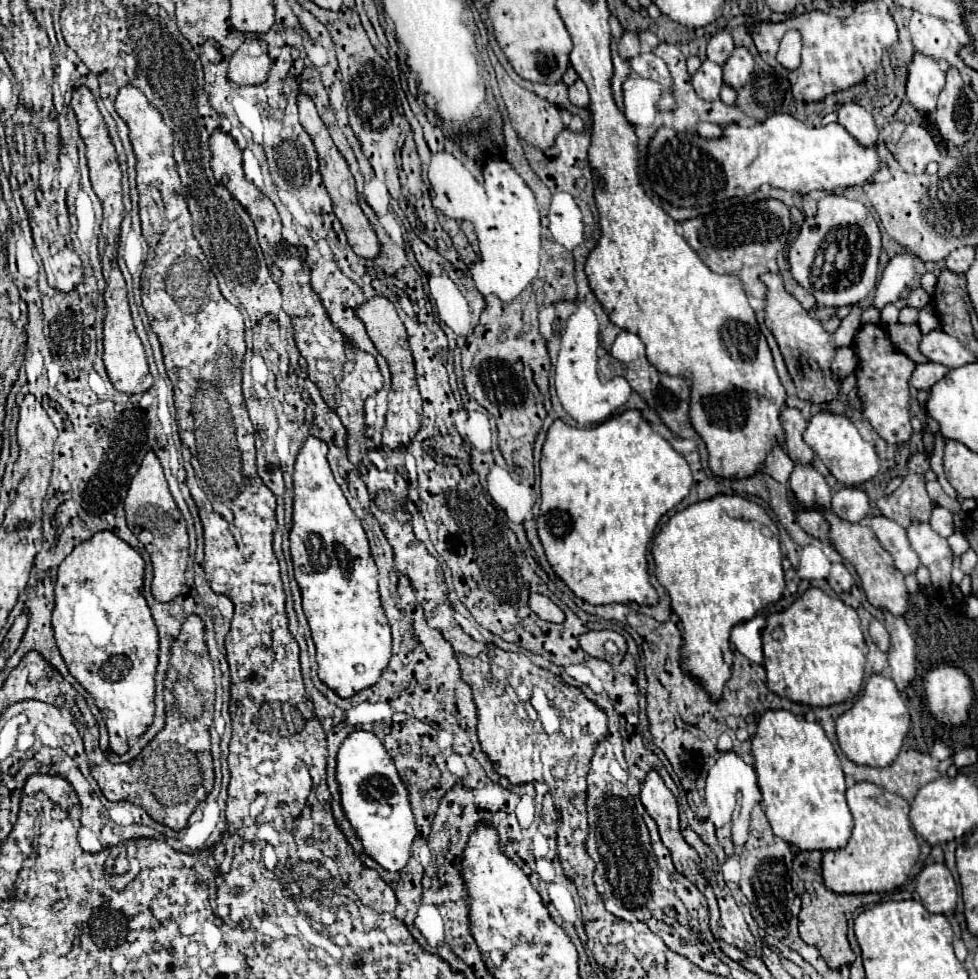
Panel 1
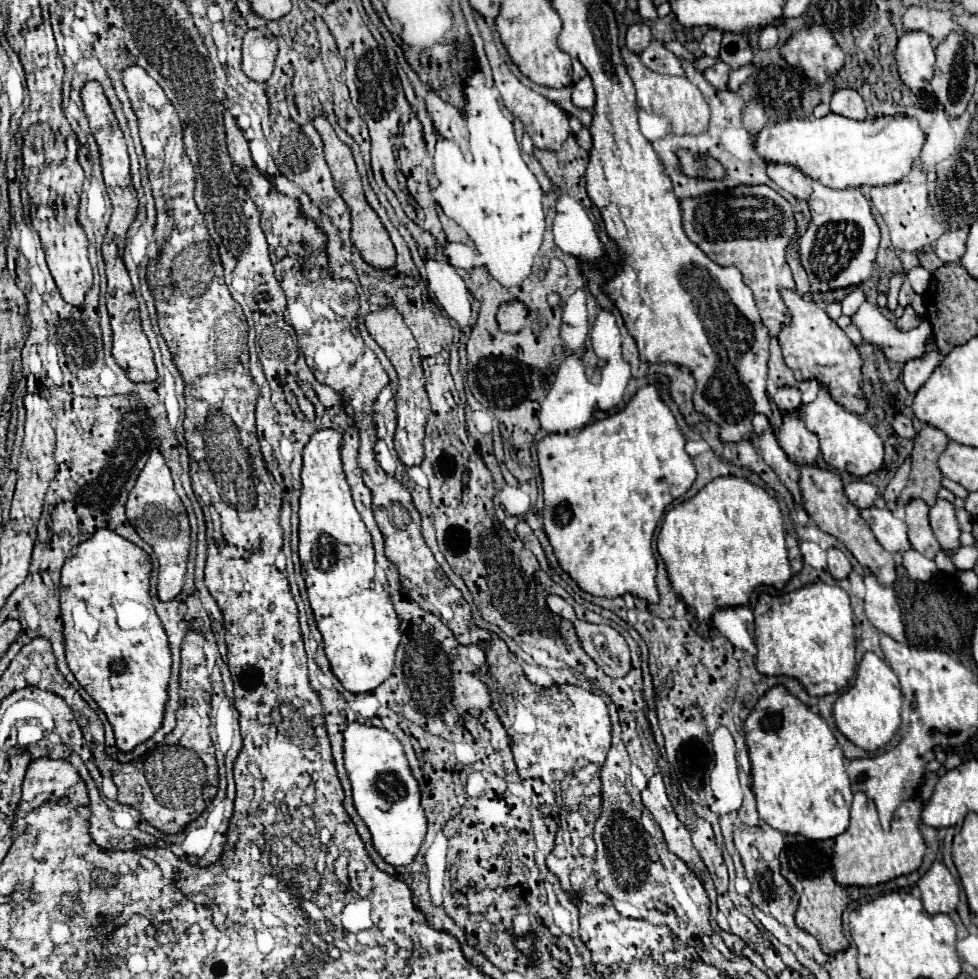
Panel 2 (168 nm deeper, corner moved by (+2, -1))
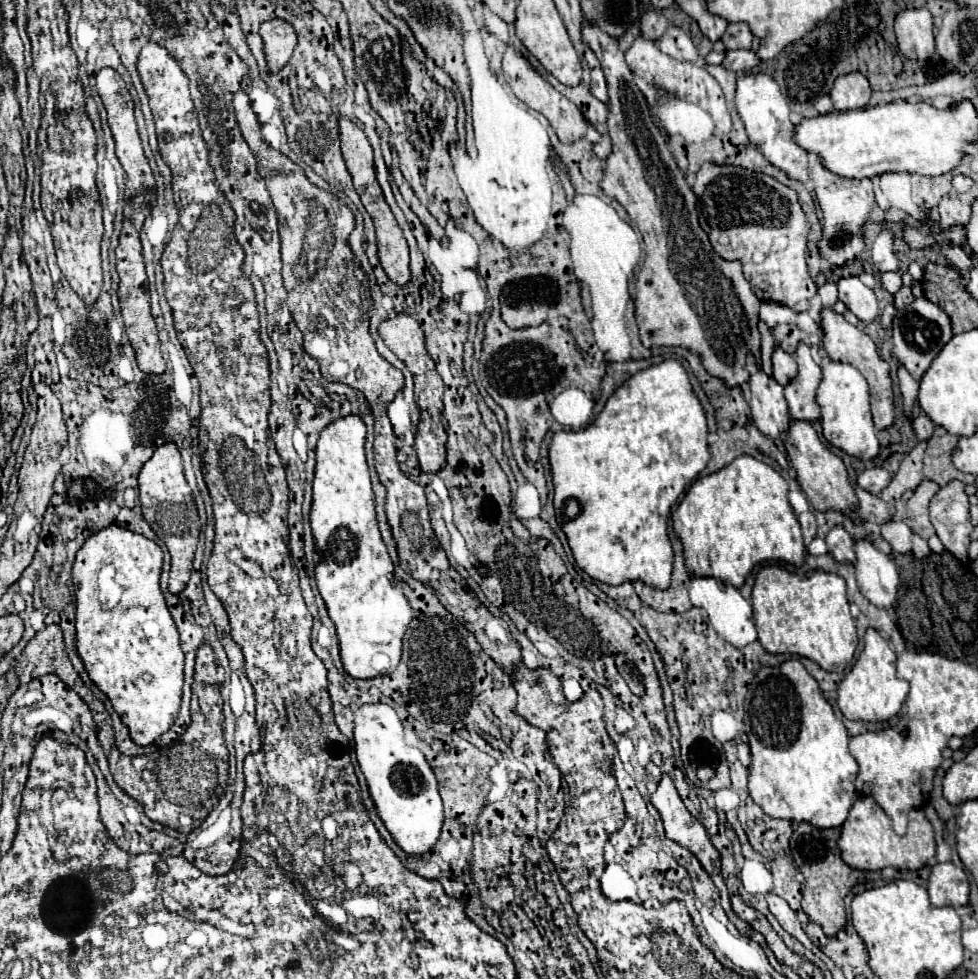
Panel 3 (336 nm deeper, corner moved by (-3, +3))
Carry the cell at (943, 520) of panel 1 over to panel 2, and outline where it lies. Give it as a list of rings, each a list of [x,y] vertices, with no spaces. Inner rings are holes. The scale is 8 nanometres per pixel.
[[[937,500],[935,506],[929,510],[929,522],[931,522],[933,534],[939,540],[941,548],[949,554],[955,554],[961,548],[959,546],[961,528],[959,528],[957,516],[955,516],[953,502]]]

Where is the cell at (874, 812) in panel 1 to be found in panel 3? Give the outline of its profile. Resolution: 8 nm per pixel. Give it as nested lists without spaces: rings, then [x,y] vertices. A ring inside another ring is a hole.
[[[864,796],[858,798],[850,810],[848,820],[842,824],[842,836],[838,846],[842,850],[842,860],[856,870],[882,870],[886,866],[898,870],[920,870],[928,860],[936,854],[934,844],[934,830],[928,818],[924,816],[922,808],[912,808],[908,814],[908,836],[898,836],[890,824],[886,812],[874,802],[874,798]]]

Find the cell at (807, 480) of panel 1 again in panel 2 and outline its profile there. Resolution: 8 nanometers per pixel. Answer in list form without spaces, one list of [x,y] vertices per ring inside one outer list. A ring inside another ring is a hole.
[[[801,410],[783,414],[783,424],[779,428],[779,442],[795,464],[799,466],[815,464],[819,454],[819,438],[805,426]]]

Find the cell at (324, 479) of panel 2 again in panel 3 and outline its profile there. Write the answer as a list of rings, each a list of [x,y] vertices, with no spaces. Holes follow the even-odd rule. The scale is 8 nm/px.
[[[358,416],[338,418],[336,422],[328,424],[322,430],[316,444],[316,470],[312,482],[314,496],[310,510],[314,544],[322,556],[322,562],[314,570],[318,592],[322,594],[330,620],[336,626],[344,670],[356,680],[370,680],[376,676],[392,674],[396,670],[402,654],[402,636],[410,620],[414,618],[414,612],[394,578],[394,564],[380,538],[380,530],[374,514],[374,494],[372,494],[368,466],[364,458],[364,438],[366,438],[366,426]]]

